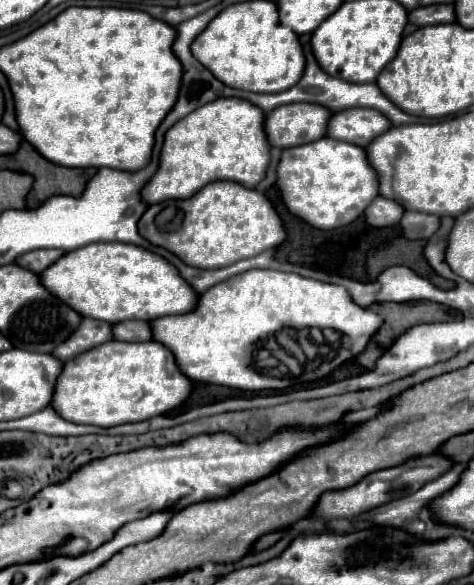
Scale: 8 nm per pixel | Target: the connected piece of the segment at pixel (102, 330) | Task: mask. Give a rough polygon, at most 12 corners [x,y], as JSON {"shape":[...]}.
{"shape":[[84,318],[80,332],[52,354],[72,360],[114,340],[110,322]]}

